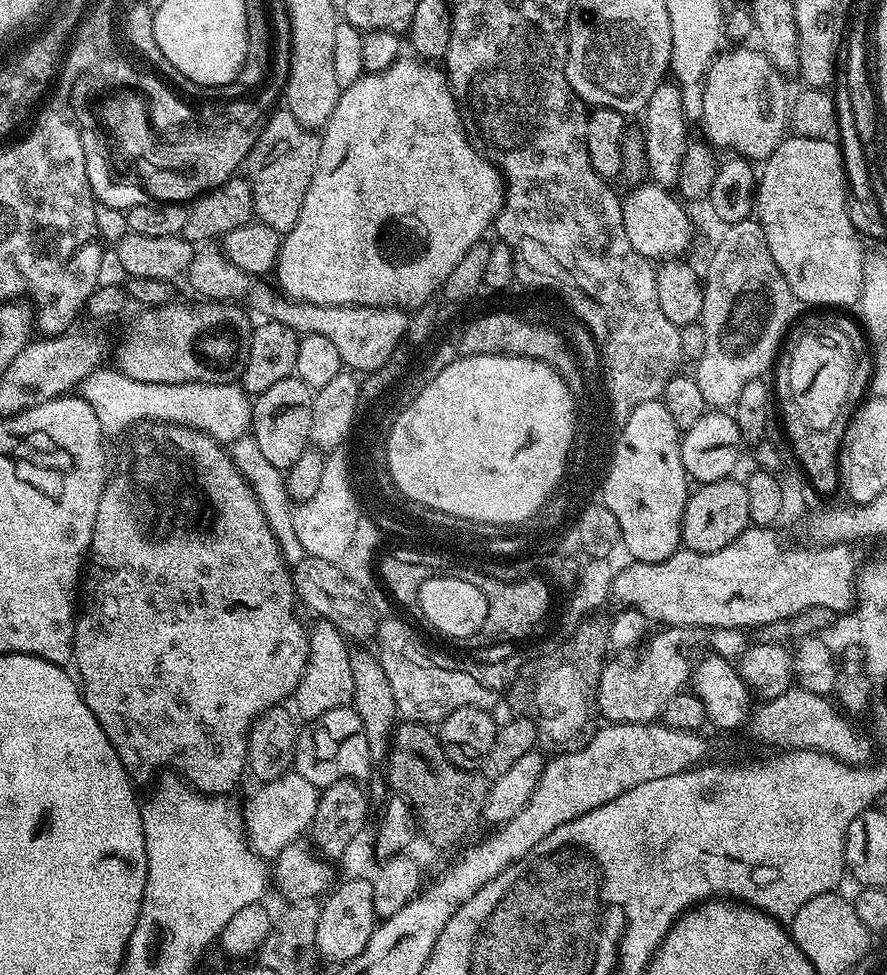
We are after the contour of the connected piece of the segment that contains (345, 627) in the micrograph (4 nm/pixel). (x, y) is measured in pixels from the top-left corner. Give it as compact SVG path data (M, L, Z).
M305 555L302 560L294 564L291 569L292 585L296 588L296 594L301 605L304 604L315 615L332 623L345 637L356 640L371 641L376 635L378 615L372 609L369 593L364 592L354 582L350 581L342 572L337 563L325 559L314 558Z

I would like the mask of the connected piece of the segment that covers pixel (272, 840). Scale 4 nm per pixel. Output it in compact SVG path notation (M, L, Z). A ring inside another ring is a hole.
M295 770L288 772L282 778L263 781L259 787L260 789L249 798L248 805L243 805L242 815L244 818L244 830L248 847L251 848L261 860L272 862L275 861L278 854L282 854L282 850L286 850L286 846L297 843L297 841L301 839L300 835L302 835L303 832L305 835L305 833L311 829L314 810L318 810L321 789L316 788L314 782L306 782L304 775Z

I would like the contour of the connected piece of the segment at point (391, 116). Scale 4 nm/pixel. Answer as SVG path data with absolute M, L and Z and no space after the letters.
M401 58L395 60L386 70L362 75L358 82L341 91L338 106L334 106L334 114L322 129L318 170L314 170L310 190L306 190L306 198L302 198L302 214L294 230L283 233L280 242L274 277L276 276L275 283L279 291L287 299L302 300L305 304L361 304L375 308L418 309L429 303L435 292L437 295L443 289L446 278L450 278L450 270L458 266L458 261L466 255L470 246L485 239L484 231L493 227L497 214L504 207L504 177L468 141L464 124L460 121L460 109L456 106L452 89L448 87L445 73L439 67L419 58L411 59Z

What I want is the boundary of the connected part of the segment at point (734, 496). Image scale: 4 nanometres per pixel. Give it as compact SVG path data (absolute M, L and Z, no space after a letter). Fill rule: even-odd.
M736 478L699 485L689 495L684 507L684 529L680 535L683 547L698 554L714 554L722 546L730 546L738 534L750 527L750 498L743 483Z

